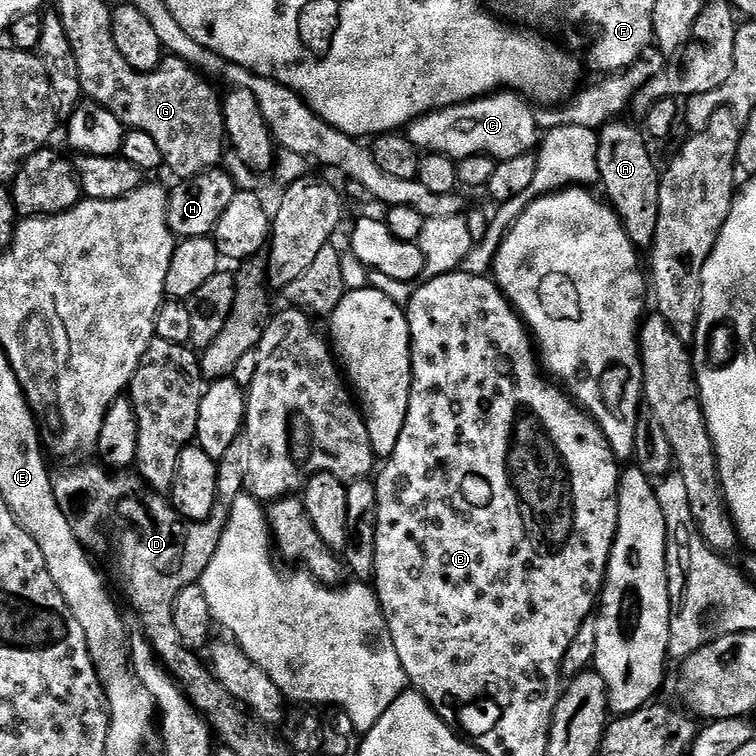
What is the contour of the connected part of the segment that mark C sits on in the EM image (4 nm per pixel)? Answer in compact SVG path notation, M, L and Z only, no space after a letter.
M511 90L493 92L476 100L467 100L464 104L428 112L407 125L406 134L421 153L446 154L454 161L471 156L490 156L497 162L532 152L542 137L542 131L535 122L533 105Z

